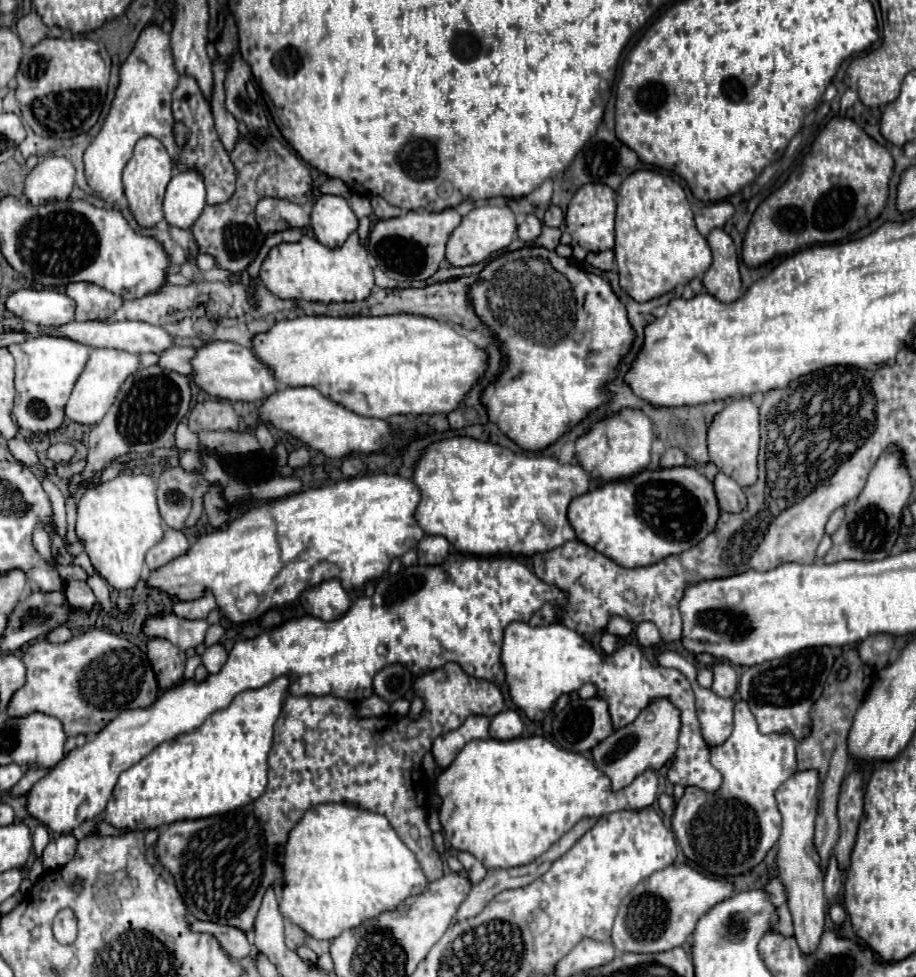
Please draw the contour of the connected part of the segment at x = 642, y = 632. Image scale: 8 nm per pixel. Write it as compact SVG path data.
M641 622L637 624L637 640L643 644L643 646L657 646L661 644L661 636L659 636L659 630L653 622Z

